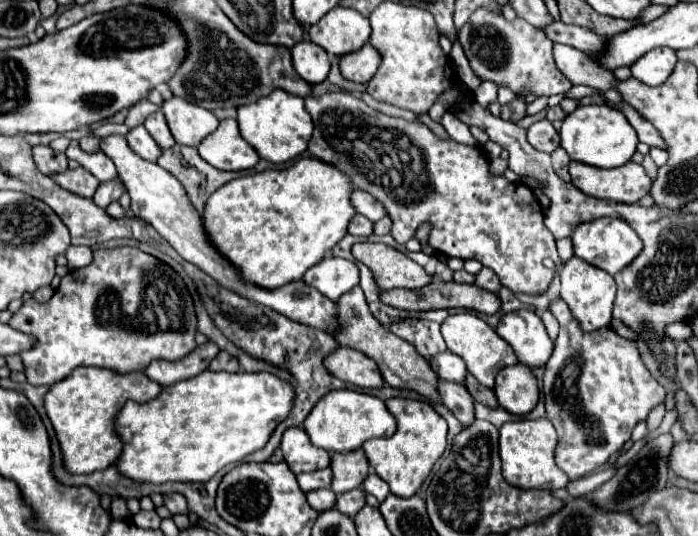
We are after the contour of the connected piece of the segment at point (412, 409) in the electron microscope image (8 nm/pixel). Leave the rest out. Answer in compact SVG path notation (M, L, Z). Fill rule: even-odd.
M390 398L386 400L386 408L396 418L396 432L390 438L368 440L362 444L366 458L372 470L384 478L390 486L390 492L396 496L414 496L422 482L428 478L432 466L446 450L446 420L422 400L410 398Z

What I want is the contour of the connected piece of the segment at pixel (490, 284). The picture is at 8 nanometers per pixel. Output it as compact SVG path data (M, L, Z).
M482 268L482 270L480 270L480 274L476 276L476 286L484 288L484 290L488 290L488 292L498 292L498 290L502 288L502 284L500 284L500 280L496 278L494 270L488 270L488 268Z

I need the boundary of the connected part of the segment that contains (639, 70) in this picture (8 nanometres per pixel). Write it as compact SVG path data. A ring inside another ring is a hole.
M654 48L646 52L642 58L638 58L630 66L630 70L632 70L632 76L638 78L640 82L646 82L648 86L658 86L672 74L676 62L678 62L676 50Z

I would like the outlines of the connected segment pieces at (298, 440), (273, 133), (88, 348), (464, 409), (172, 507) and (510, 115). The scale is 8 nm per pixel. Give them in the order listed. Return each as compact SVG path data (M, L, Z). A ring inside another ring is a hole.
M298 426L288 428L284 432L280 448L284 454L284 462L290 466L294 474L314 472L330 466L330 454L326 450L312 446L306 432Z
M280 88L254 104L240 106L238 124L244 140L256 148L260 158L274 164L284 164L300 156L308 146L308 138L312 136L312 118L304 108L304 100Z
M132 246L94 250L92 264L66 274L50 302L38 304L34 300L26 300L10 320L12 328L38 338L32 350L20 354L26 366L26 378L34 386L52 386L54 382L64 380L78 366L134 372L144 370L152 360L158 358L178 360L196 348L196 324L198 320L194 302L180 274L162 260Z
M442 382L440 384L440 394L444 406L464 424L470 426L474 422L474 402L468 390L460 384L454 382Z
M164 494L164 506L166 506L172 514L178 514L178 512L188 514L186 498L184 498L182 494Z
M512 100L510 104L502 106L502 118L504 120L512 120L512 122L520 122L526 116L526 102L524 100Z

